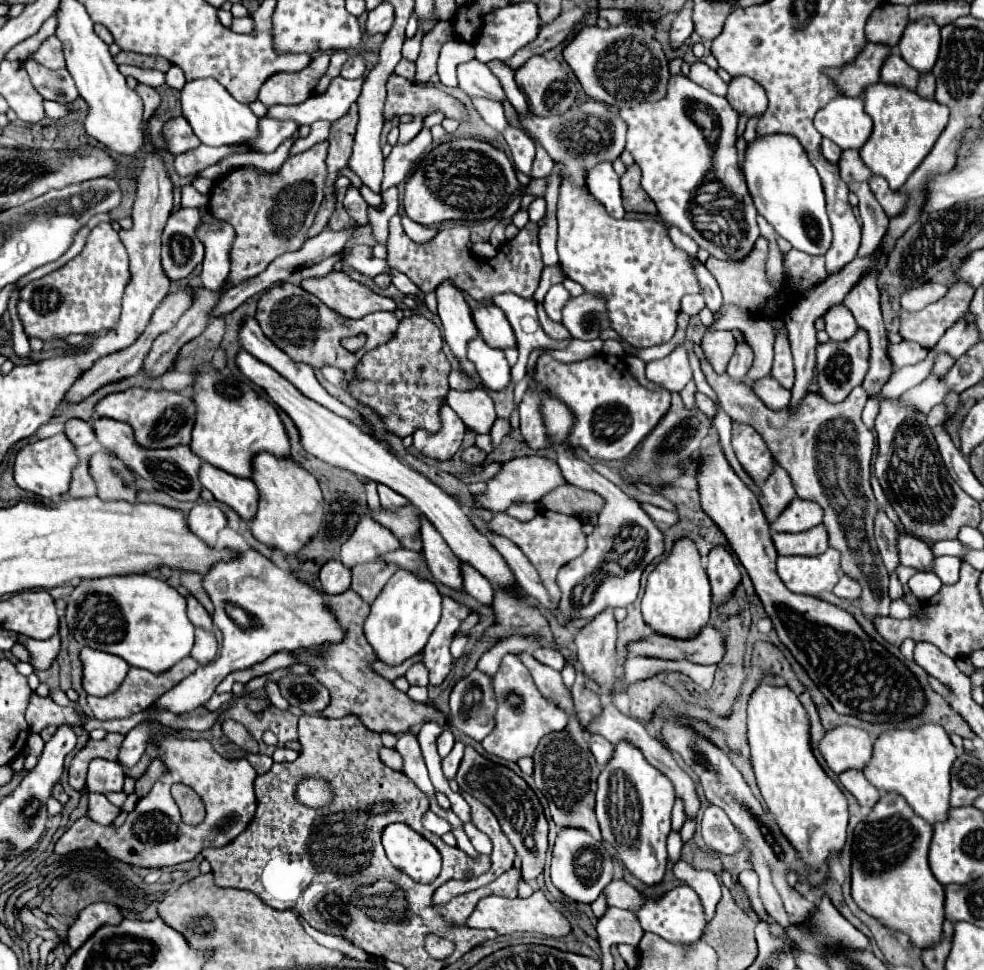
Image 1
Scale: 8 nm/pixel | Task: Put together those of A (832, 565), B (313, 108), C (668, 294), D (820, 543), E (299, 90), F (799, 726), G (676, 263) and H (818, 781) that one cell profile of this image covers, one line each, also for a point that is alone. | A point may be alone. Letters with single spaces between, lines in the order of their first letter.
A
B
C G
D
E
F H

